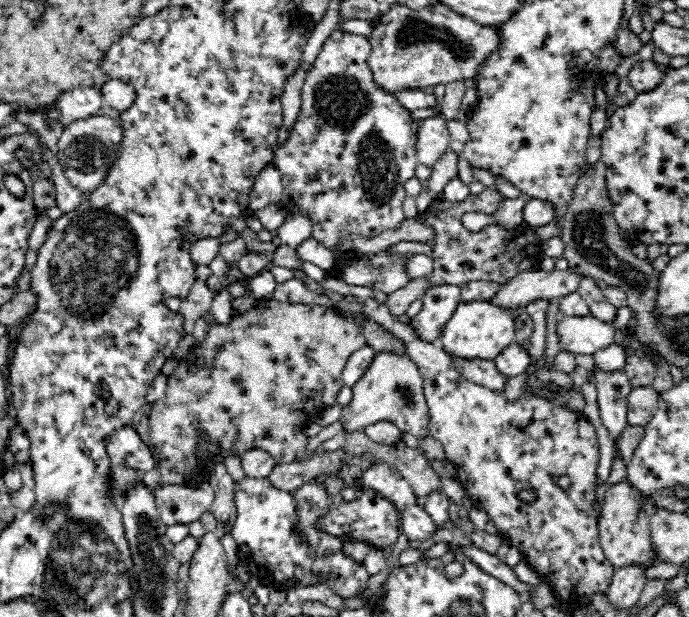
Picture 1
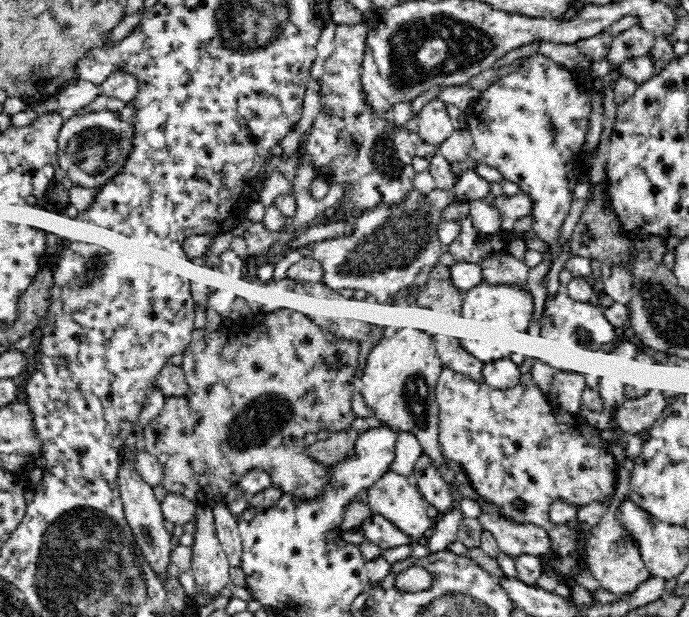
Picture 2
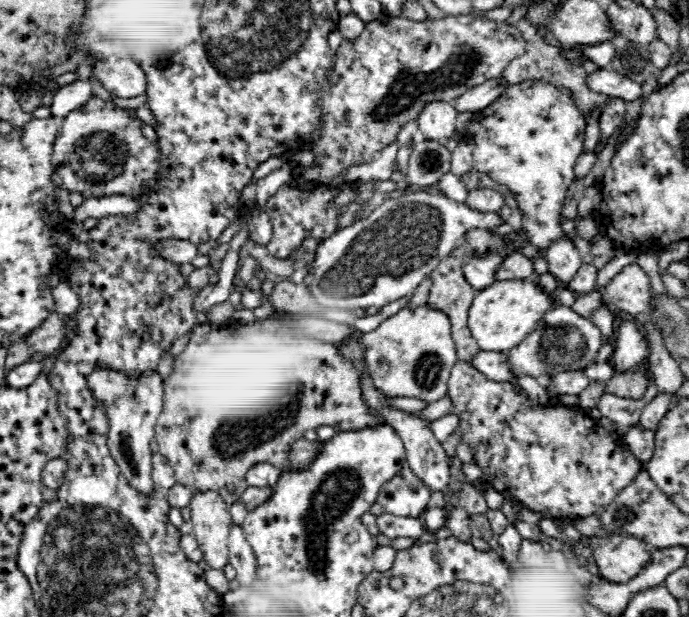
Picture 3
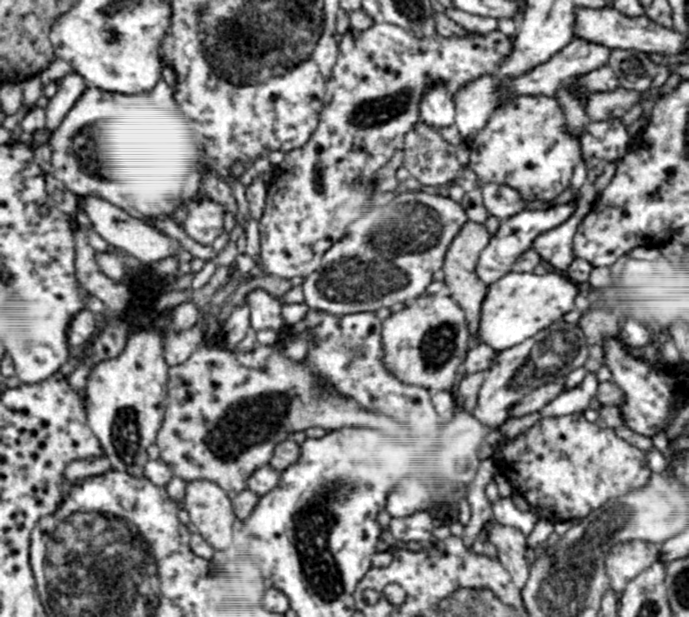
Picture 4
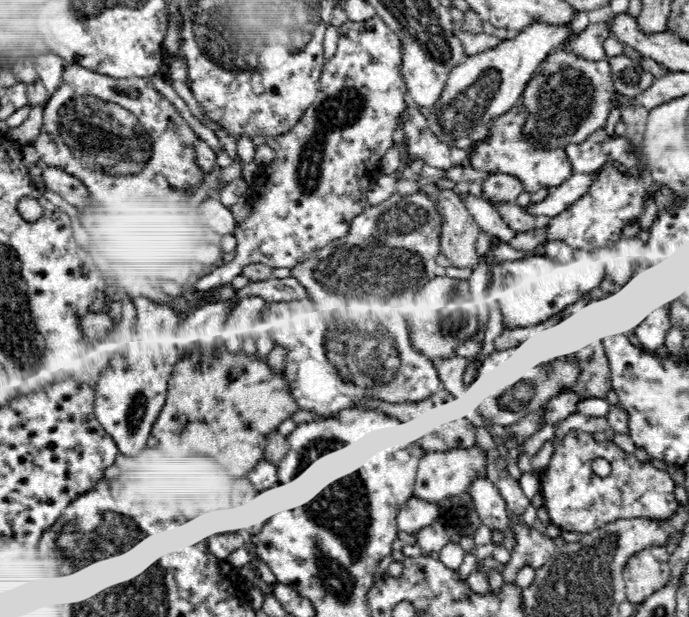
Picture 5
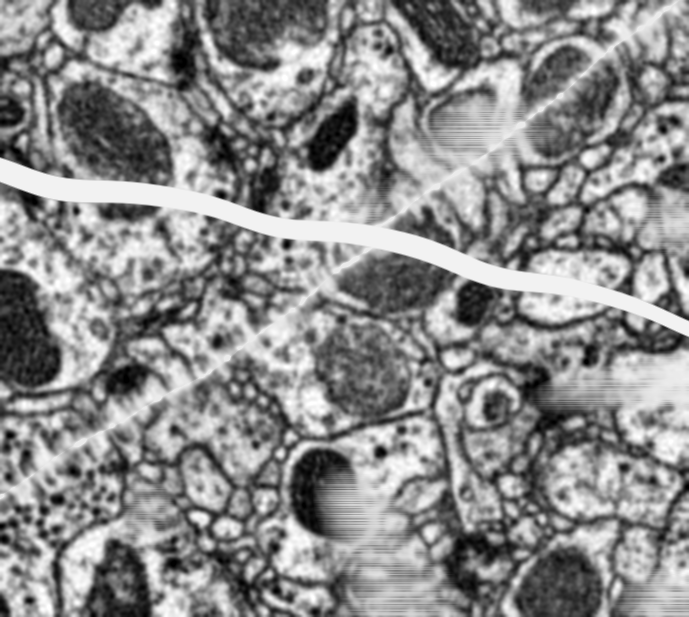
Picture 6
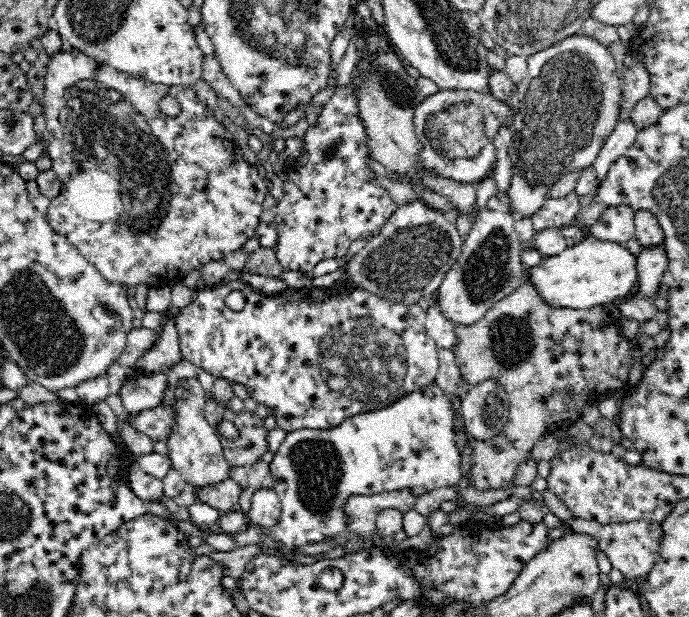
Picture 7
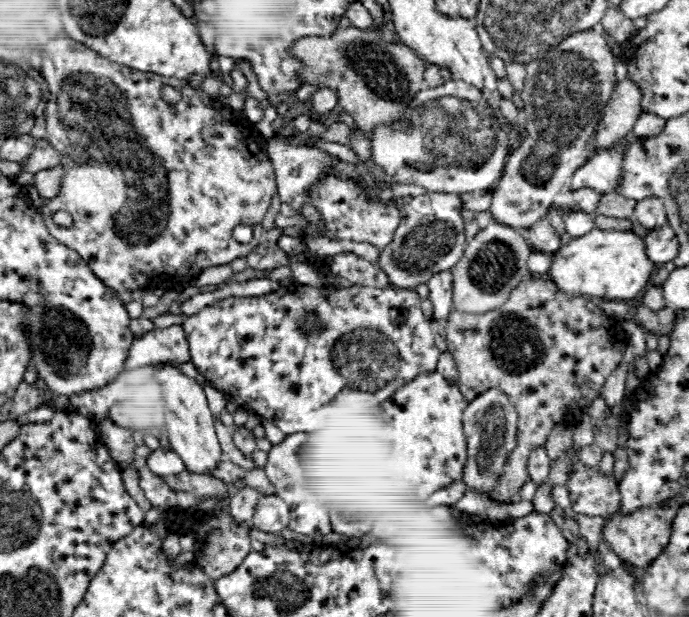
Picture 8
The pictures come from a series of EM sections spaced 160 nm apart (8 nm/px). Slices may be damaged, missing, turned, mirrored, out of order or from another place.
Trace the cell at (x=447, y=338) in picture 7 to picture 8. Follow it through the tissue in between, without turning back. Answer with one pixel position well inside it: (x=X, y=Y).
(x=440, y=295)

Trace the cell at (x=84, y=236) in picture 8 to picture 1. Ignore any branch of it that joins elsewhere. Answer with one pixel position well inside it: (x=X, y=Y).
(x=87, y=147)

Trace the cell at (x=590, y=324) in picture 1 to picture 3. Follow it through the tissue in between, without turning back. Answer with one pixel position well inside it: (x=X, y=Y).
(x=563, y=341)

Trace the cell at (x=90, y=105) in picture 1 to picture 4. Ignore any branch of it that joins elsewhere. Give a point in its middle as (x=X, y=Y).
(x=72, y=88)

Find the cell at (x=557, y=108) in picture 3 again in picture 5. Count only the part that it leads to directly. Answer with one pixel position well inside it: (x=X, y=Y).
(x=507, y=150)

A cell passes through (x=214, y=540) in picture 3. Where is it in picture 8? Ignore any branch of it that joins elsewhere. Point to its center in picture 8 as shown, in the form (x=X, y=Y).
(x=191, y=428)

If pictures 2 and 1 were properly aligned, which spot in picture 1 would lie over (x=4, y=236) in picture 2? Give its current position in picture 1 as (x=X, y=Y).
(x=6, y=229)

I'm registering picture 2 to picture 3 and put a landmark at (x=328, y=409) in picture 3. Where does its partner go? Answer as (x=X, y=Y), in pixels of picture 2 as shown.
(x=326, y=416)

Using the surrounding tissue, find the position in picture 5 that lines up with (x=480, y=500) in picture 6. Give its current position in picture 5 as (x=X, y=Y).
(x=489, y=502)

